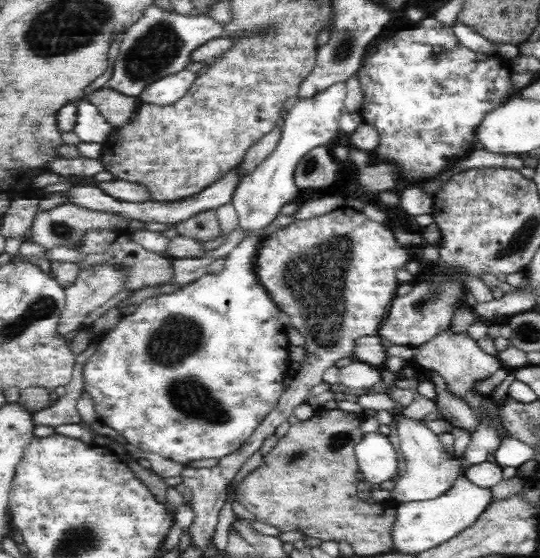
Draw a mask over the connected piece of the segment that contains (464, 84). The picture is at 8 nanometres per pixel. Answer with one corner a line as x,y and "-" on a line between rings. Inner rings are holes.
427,18
422,20
413,27
401,28
394,33
392,38
387,38
383,42
377,44
377,52
375,54
369,55
363,60
363,65
358,70
359,81
363,85
363,106
360,109
361,116
365,123
375,126
379,131
379,146
376,149
379,158
387,161
395,161
397,165
403,167
403,172
401,172
401,178
407,179
409,182
424,182
428,179
437,177
440,173
448,169
457,160
467,156
473,148
473,143
475,139
475,132
482,121
482,118
496,106
499,106
504,99
512,96
517,90
511,87
510,77
512,72
508,67
508,62
502,59
497,59
497,57
489,57
485,55
479,55
471,52
467,49
459,39
453,30
445,30
441,28
432,18
-
434,45
439,45
443,47
443,53
438,56
432,56
432,49

